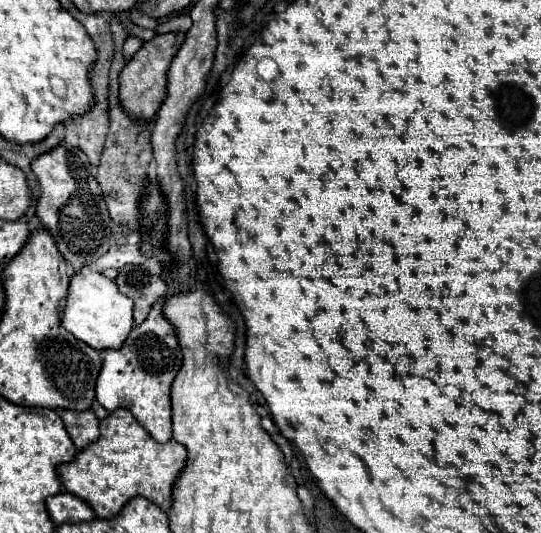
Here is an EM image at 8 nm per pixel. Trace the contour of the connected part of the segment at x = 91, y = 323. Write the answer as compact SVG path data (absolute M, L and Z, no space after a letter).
M85 265L69 281L61 325L93 349L117 349L133 329L133 301L119 293L115 281Z

